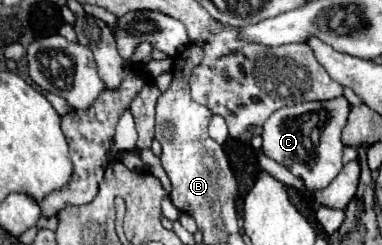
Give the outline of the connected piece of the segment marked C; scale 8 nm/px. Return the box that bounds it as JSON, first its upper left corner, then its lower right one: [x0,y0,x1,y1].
[262,96,352,194]

